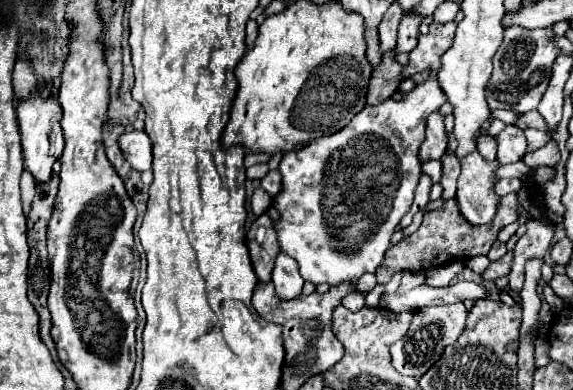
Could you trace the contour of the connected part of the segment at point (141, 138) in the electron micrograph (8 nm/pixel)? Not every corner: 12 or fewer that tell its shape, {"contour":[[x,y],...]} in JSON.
{"contour":[[125,131],[119,147],[135,171],[151,169],[151,139]]}

